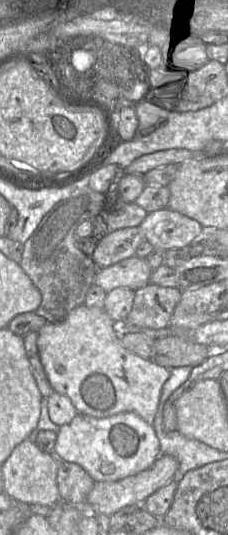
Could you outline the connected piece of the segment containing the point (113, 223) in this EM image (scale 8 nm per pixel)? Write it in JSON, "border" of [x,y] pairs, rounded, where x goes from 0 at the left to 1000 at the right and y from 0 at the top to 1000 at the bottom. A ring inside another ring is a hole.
{"border":[[[513,338],[461,361],[456,385],[434,402],[487,432],[610,424],[649,396],[601,379],[548,378],[513,351]]]}

